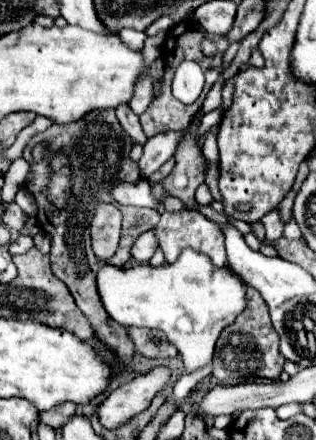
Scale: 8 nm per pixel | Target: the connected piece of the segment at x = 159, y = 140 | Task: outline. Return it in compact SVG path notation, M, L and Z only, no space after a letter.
M187 130L165 132L165 134L157 134L157 136L147 140L147 144L143 148L143 156L139 160L139 172L143 178L153 174L163 162L173 158L173 154L177 152L177 144Z

